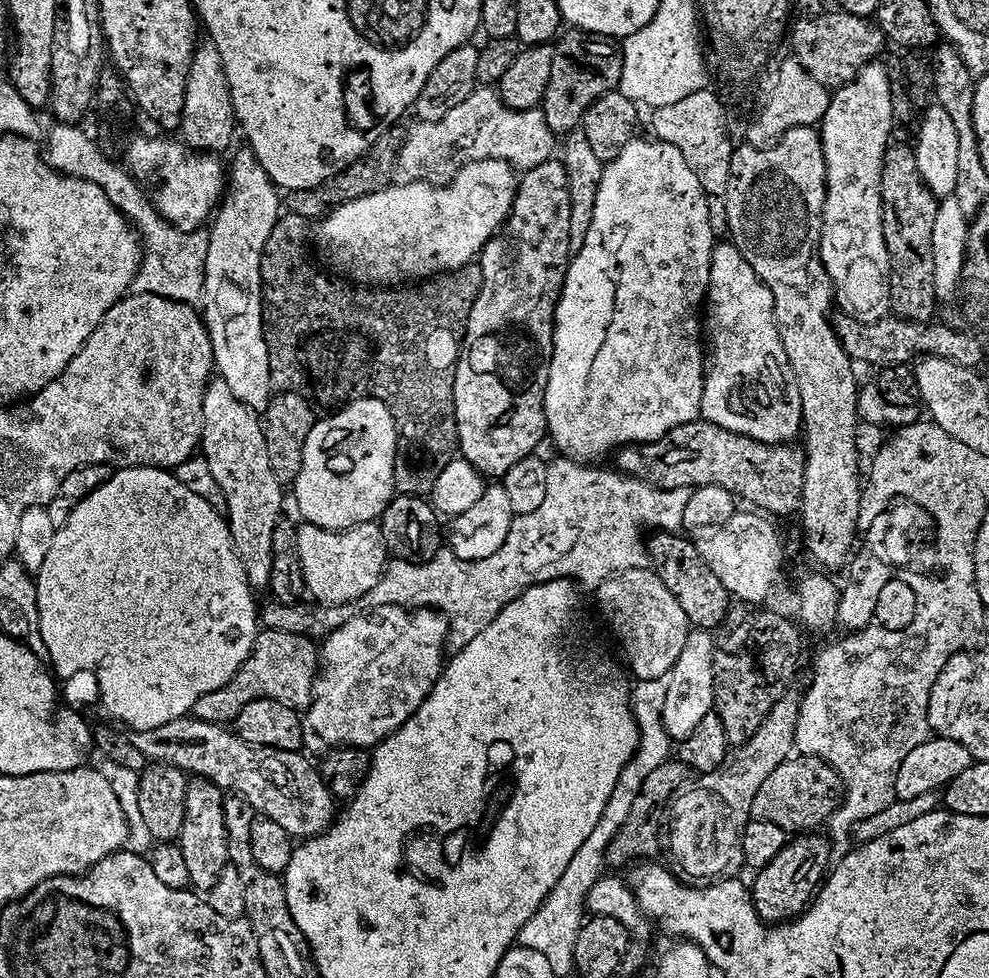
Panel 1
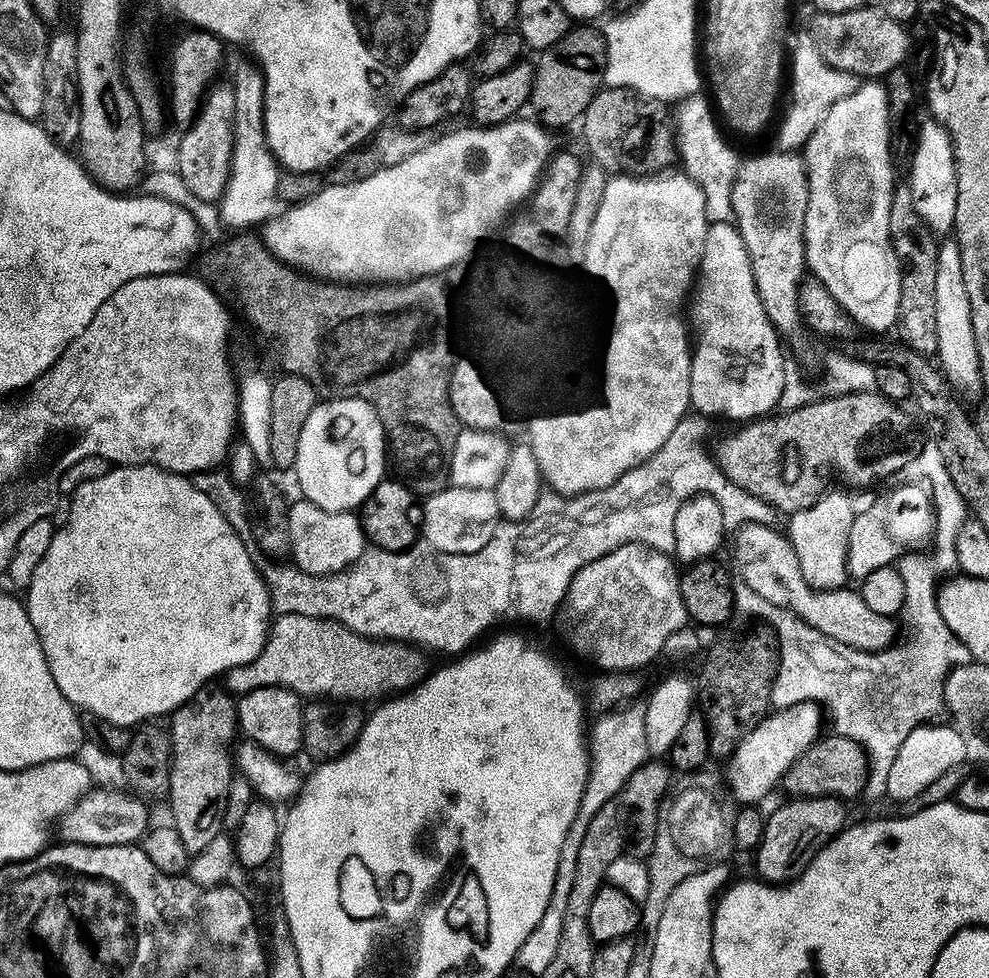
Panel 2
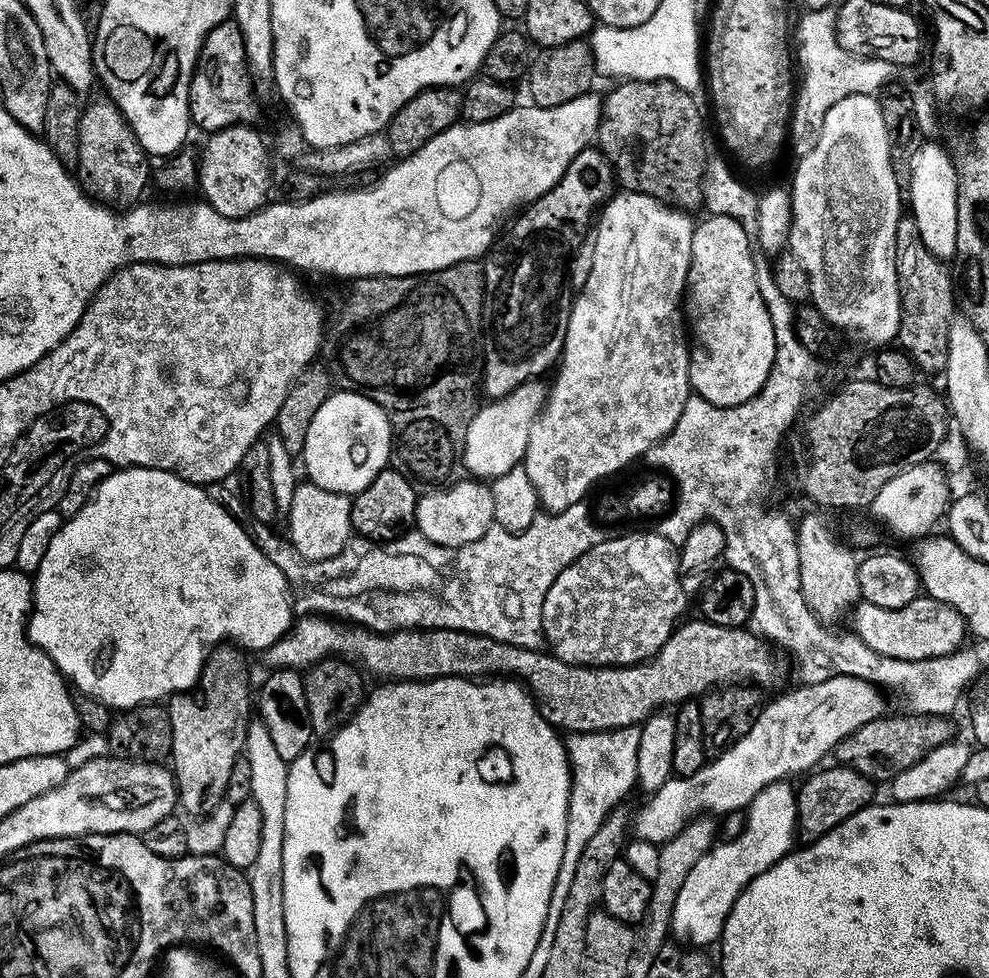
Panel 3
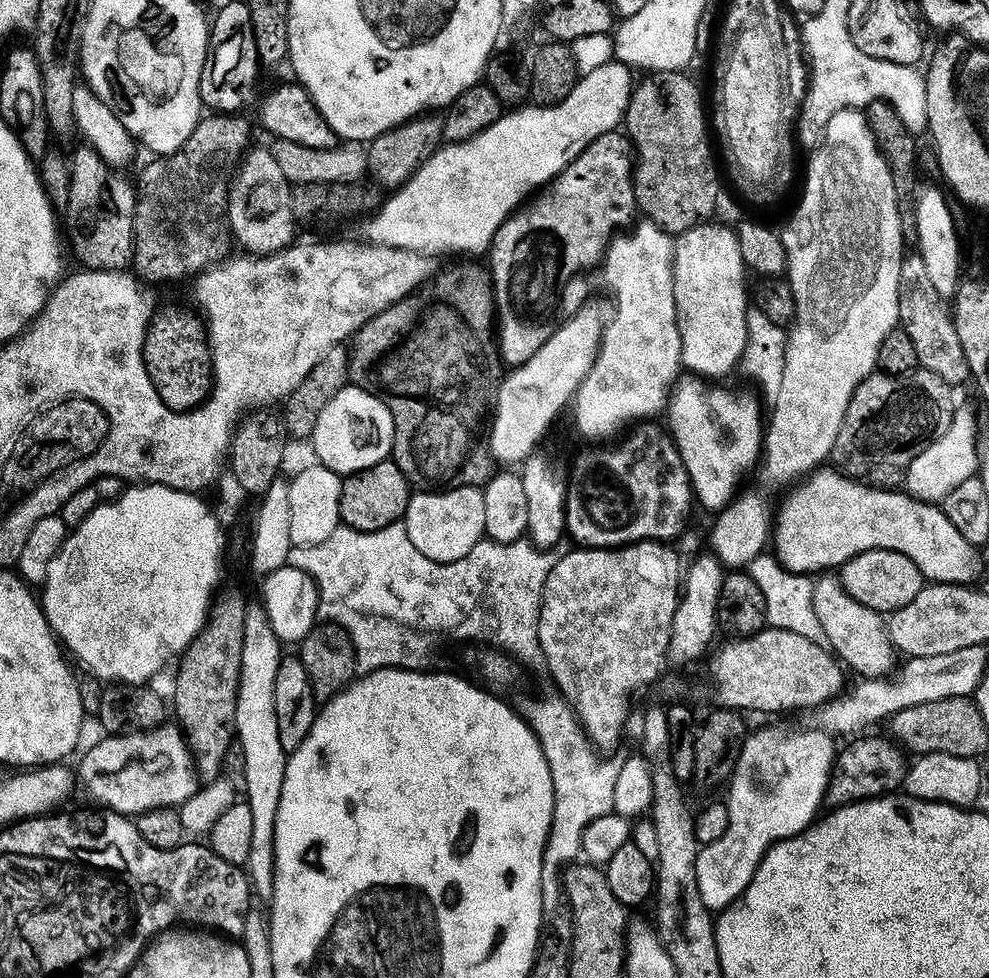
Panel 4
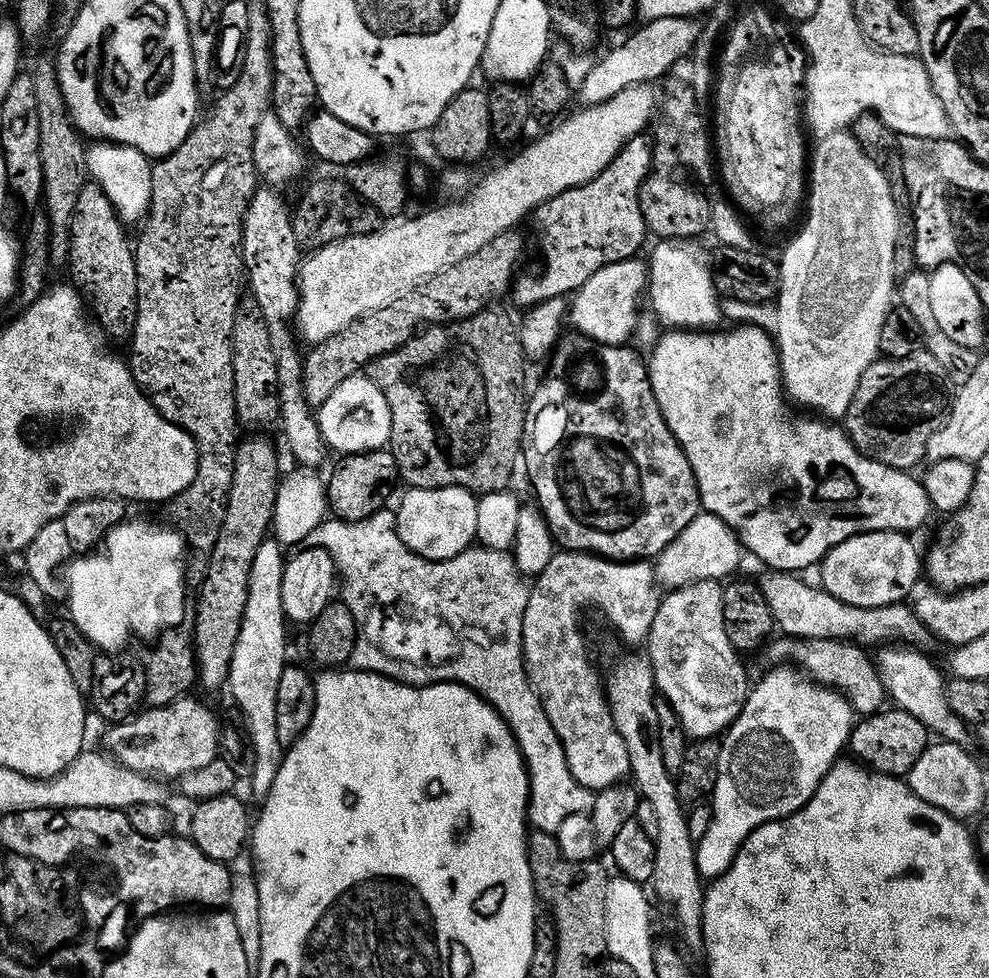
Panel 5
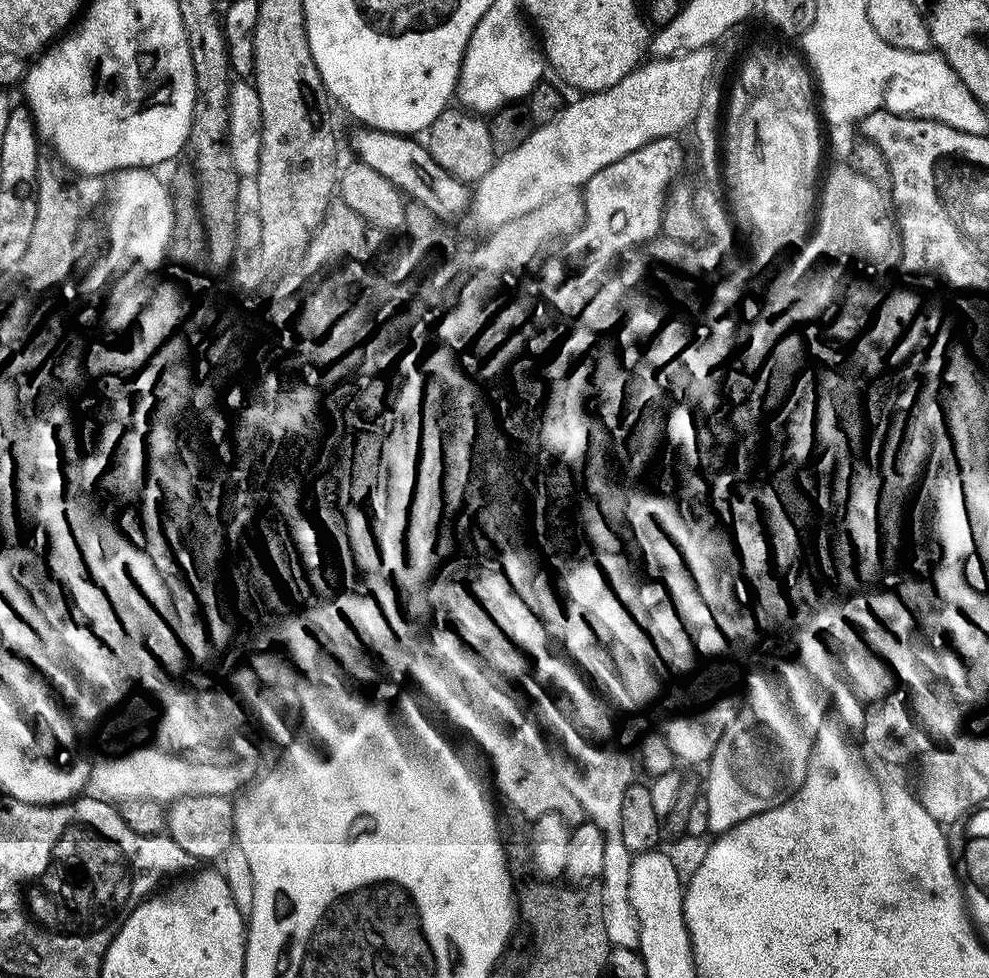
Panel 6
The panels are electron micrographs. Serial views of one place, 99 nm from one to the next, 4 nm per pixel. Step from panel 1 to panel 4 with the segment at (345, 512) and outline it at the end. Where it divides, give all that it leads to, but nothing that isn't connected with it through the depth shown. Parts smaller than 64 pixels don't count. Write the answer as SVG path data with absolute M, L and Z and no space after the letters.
M345 386L341 392L334 394L330 402L316 419L316 425L310 437L312 448L316 451L315 459L337 474L361 472L378 462L389 459L394 438L394 422L390 410L379 398L370 395L366 390L355 386Z

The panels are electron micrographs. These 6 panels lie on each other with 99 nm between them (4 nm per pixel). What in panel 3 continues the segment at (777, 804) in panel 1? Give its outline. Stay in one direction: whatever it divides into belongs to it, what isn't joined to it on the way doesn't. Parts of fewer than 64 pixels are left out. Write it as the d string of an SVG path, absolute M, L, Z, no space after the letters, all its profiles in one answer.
M884 714L878 720L866 722L836 747L835 759L841 764L858 770L866 777L875 778L877 781L884 779L887 781L890 774L914 766L914 762L921 760L930 750L934 750L939 744L947 744L953 739L954 732L952 732L951 719L948 716L907 715Z

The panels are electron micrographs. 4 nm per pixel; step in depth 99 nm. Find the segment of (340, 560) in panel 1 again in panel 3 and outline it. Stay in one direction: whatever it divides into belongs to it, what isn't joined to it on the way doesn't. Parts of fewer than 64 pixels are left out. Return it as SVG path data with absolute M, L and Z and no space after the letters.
M311 482L297 483L294 502L290 502L286 520L287 539L300 551L301 556L306 560L325 560L338 555L353 535L351 497L340 492L331 492Z

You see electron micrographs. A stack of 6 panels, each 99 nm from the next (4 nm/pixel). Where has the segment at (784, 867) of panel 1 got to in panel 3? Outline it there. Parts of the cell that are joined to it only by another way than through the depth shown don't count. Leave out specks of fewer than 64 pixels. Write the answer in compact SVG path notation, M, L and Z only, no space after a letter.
M837 763L835 767L821 767L813 771L807 777L809 780L804 785L799 785L796 793L796 823L801 841L811 842L822 838L830 830L834 830L834 826L846 822L850 814L858 814L858 810L873 803L875 796L872 795L875 794L877 785L869 777L846 764Z

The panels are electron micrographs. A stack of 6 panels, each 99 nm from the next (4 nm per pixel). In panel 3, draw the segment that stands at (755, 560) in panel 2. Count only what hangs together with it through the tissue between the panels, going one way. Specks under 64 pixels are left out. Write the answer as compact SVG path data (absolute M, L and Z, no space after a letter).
M921 594L906 606L883 608L867 602L857 603L852 624L855 635L866 646L880 656L906 660L929 660L939 656L949 656L965 643L966 625L964 616L958 614L946 602L935 600L933 596Z

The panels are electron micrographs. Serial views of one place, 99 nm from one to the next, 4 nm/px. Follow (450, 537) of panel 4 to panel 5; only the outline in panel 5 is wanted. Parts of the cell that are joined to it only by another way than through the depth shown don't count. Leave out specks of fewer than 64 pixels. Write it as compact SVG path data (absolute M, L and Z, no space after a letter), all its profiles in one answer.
M445 483L444 488L412 488L395 509L396 533L411 552L423 560L449 560L476 540L477 497L469 489Z

